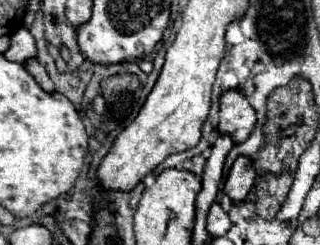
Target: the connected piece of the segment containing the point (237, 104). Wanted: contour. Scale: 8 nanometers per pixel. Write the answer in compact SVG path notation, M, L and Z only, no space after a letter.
M226 90L220 98L220 124L222 134L232 136L236 144L244 142L256 124L256 110L248 104L244 94L236 90Z

